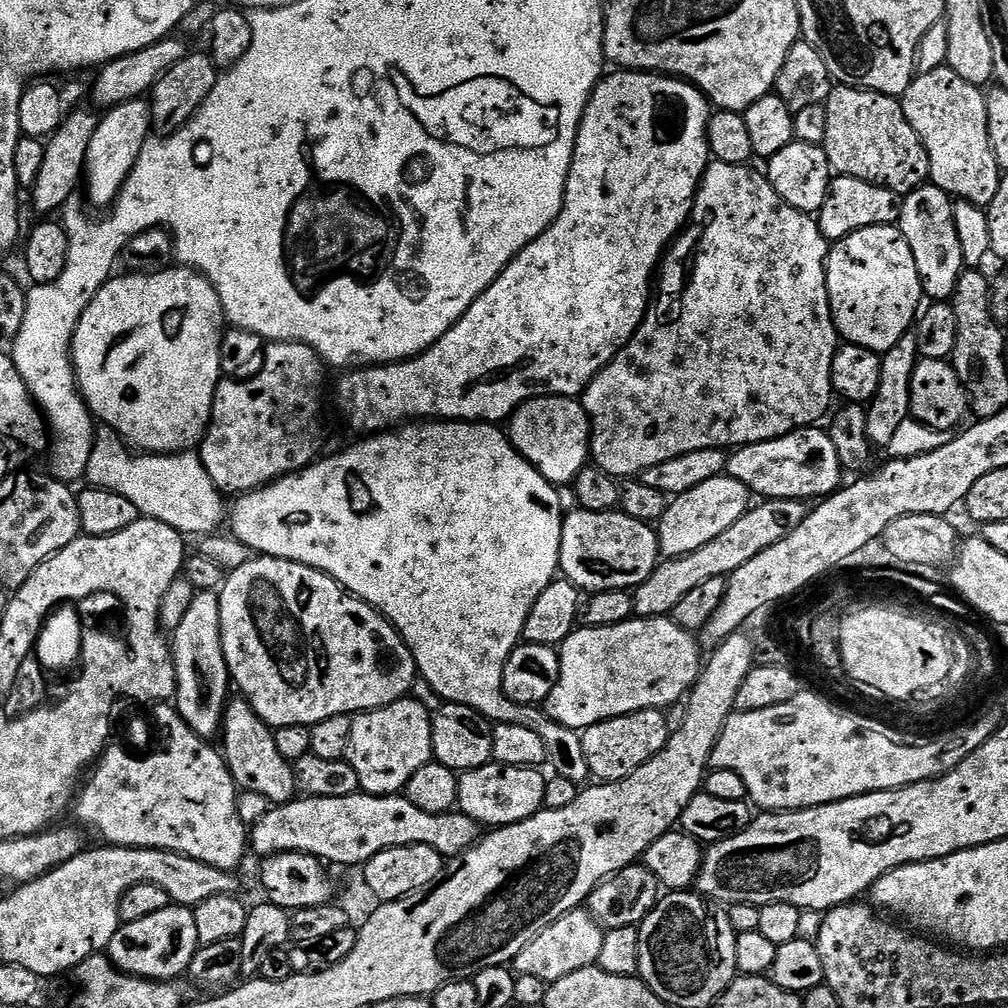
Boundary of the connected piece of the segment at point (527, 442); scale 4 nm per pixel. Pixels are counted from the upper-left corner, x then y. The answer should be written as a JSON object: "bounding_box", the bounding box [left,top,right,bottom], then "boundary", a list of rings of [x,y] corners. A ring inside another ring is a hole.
{"bounding_box":[506,396,592,486],"boundary":[[[536,396],[533,400],[528,400],[512,413],[506,424],[506,435],[516,447],[516,451],[525,460],[531,462],[554,486],[571,485],[575,481],[576,475],[586,467],[590,460],[592,425],[588,422],[588,415],[583,403],[571,396]]]}

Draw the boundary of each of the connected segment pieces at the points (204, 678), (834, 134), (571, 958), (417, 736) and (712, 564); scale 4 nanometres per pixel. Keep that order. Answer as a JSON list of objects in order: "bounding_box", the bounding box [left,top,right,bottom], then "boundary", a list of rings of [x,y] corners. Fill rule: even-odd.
[{"bounding_box":[171,591,230,738],"boundary":[[[197,591],[188,603],[186,618],[171,633],[172,662],[176,667],[176,692],[174,707],[181,718],[198,735],[212,738],[221,731],[224,707],[230,699],[230,677],[222,650],[220,629],[220,598],[216,592]]]},{"bounding_box":[822,87,929,194],"boundary":[[[833,87],[826,103],[826,138],[822,147],[830,162],[833,173],[842,176],[862,178],[871,184],[881,184],[890,190],[907,194],[920,187],[929,179],[928,155],[924,143],[918,138],[914,126],[904,113],[903,103],[897,97],[887,96],[881,92],[872,92],[868,88]]]},{"bounding_box":[514,907,605,982],"boundary":[[[583,907],[557,918],[553,924],[543,928],[537,936],[516,956],[514,968],[519,975],[542,978],[545,982],[561,980],[574,970],[591,968],[596,964],[598,954],[602,954],[602,938],[605,929]]]},{"bounding_box":[346,698,433,796],"boundary":[[[405,698],[373,712],[352,716],[350,746],[346,757],[354,766],[361,789],[370,796],[394,796],[403,793],[414,770],[433,763],[432,712],[420,700]]]},{"bounding_box":[632,500,807,617],"boundary":[[[769,500],[760,502],[760,505],[749,507],[748,512],[726,534],[718,534],[714,542],[706,542],[700,550],[694,550],[685,556],[674,556],[661,559],[655,570],[632,592],[632,610],[637,617],[668,616],[695,588],[700,588],[708,580],[719,581],[731,576],[738,566],[744,566],[762,550],[768,549],[774,542],[780,541],[786,533],[797,528],[806,518],[807,505],[798,500]]]}]

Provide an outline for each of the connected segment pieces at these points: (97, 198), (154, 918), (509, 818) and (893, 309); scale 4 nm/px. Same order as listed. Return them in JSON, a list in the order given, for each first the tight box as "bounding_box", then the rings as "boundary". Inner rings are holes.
[{"bounding_box":[83,99,153,209],"boundary":[[[147,99],[127,100],[118,106],[107,109],[100,116],[98,130],[94,130],[94,138],[90,138],[90,148],[86,150],[83,183],[88,184],[87,203],[96,208],[107,209],[115,204],[122,186],[132,168],[138,162],[138,154],[142,146],[153,135],[152,105]]]},{"bounding_box":[106,906,201,980],"boundary":[[[169,906],[138,922],[121,923],[120,929],[108,943],[106,955],[117,968],[140,976],[144,980],[176,980],[188,971],[197,948],[201,947],[198,930],[194,926],[191,908]]]},{"bounding_box":[456,762,546,829],"boundary":[[[495,762],[483,764],[481,768],[469,772],[461,772],[456,782],[459,811],[489,829],[505,828],[528,820],[544,808],[546,776],[542,773],[540,768],[506,766]]]},{"bounding_box":[828,224,924,354],"boundary":[[[887,224],[858,230],[831,245],[828,253],[828,297],[836,331],[847,343],[857,344],[877,354],[890,351],[915,325],[923,296],[924,288],[920,284],[914,254],[910,254],[910,242],[906,242],[899,227]]]}]

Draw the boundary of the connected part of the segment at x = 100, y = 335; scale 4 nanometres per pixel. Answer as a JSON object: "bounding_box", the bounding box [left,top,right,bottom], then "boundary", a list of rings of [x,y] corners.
{"bounding_box":[72,266,226,453],"boundary":[[[187,266],[165,268],[163,272],[134,272],[113,275],[98,290],[98,294],[84,307],[82,318],[72,335],[72,365],[76,371],[76,382],[93,417],[107,426],[124,442],[141,453],[180,453],[195,449],[208,429],[216,387],[219,386],[220,343],[226,331],[224,307],[208,277]]]}

